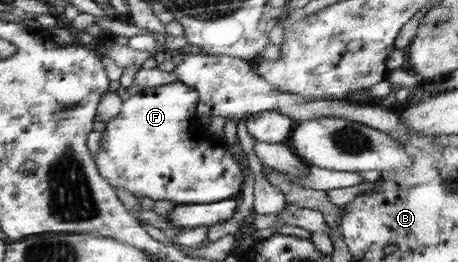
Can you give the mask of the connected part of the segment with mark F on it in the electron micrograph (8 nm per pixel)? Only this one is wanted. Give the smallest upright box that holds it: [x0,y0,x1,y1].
[94,81,244,205]

